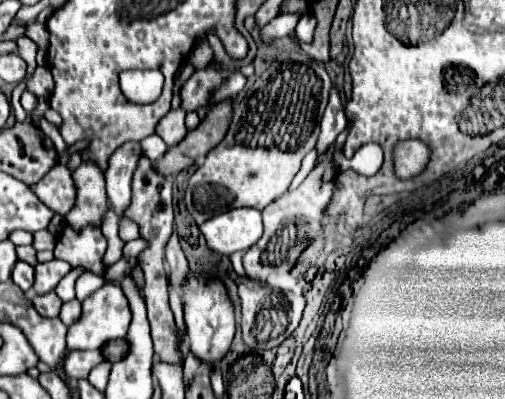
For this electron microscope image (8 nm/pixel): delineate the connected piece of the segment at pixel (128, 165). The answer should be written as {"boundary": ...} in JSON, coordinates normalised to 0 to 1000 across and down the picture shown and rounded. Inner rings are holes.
{"boundary":[[[246,358],[238,363],[214,398],[214,419],[206,429],[214,504],[242,549],[242,524],[257,509],[257,459],[273,393],[281,388],[277,358]]]}

